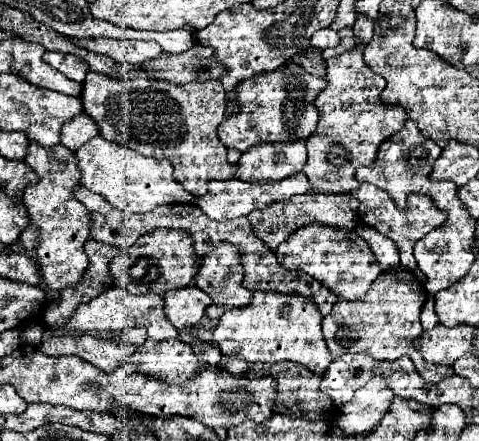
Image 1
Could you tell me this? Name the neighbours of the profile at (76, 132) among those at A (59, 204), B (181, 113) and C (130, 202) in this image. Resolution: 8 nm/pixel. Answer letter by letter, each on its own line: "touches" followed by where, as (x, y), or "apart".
A: touches (66, 147)
B: touches (94, 122)
C: touches (87, 141)

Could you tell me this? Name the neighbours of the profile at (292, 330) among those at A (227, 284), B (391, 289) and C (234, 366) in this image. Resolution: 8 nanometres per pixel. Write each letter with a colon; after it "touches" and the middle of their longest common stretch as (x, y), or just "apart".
A: touches (236, 307)
B: touches (324, 338)
C: touches (238, 356)

